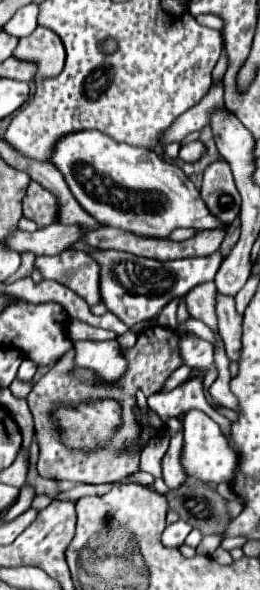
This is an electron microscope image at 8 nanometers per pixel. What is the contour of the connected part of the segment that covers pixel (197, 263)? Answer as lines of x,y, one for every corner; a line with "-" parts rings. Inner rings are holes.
96,250
90,252
90,256
100,266
100,296
106,308
126,326
154,318
170,300
182,298
188,290
202,282
212,282
222,262
220,252
206,258
184,258
168,262
134,256
120,250

